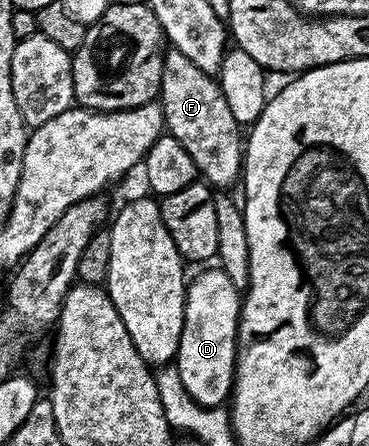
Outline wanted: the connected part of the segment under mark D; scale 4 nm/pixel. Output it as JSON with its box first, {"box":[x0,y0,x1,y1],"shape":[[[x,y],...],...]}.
{"box":[174,266,242,408],"shape":[[[208,266],[205,272],[200,272],[196,277],[189,279],[184,294],[184,325],[182,338],[178,342],[178,350],[174,367],[182,378],[182,386],[186,386],[186,394],[194,402],[204,408],[221,407],[231,397],[232,381],[236,378],[236,339],[240,329],[240,306],[242,292],[226,278],[226,274],[219,266]]]}

